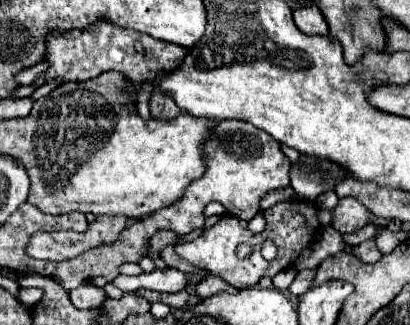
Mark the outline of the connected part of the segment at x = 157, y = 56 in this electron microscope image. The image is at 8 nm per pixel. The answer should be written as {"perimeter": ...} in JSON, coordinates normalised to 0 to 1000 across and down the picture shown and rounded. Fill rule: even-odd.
{"perimeter":[[[249,55],[244,68],[229,68],[229,80],[215,80],[205,92],[166,92],[166,98],[122,98],[112,111],[112,191],[117,215],[107,222],[107,258],[127,246],[146,252],[200,252],[224,246],[263,215],[298,222],[322,258],[341,265],[351,246],[376,246],[385,215],[424,215],[444,197],[449,172],[459,166],[459,148],[395,129],[380,117],[361,117],[332,92],[293,86],[273,74],[263,55]],[[346,129],[351,166],[332,160],[327,135]]]}

